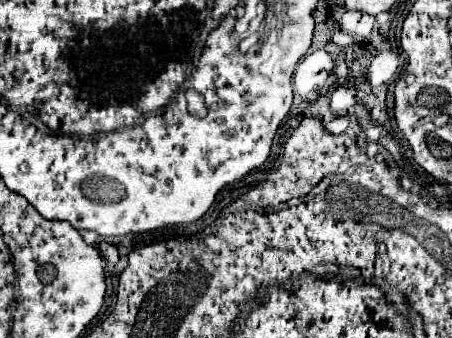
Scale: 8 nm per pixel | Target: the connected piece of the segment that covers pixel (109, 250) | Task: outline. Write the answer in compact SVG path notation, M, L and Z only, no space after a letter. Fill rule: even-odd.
M99 242L97 248L99 248L99 252L101 252L109 262L113 262L113 264L119 262L119 254L117 254L117 248L115 248L113 244L109 244L109 242Z

